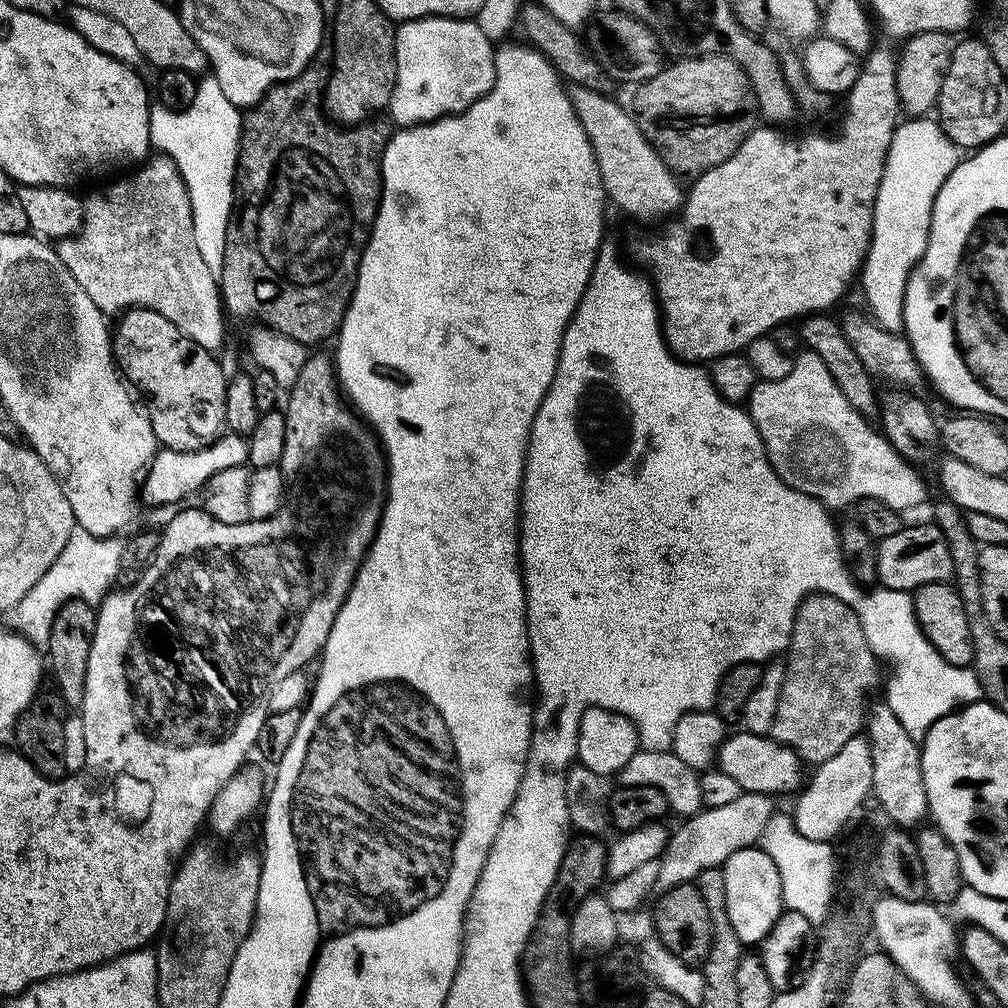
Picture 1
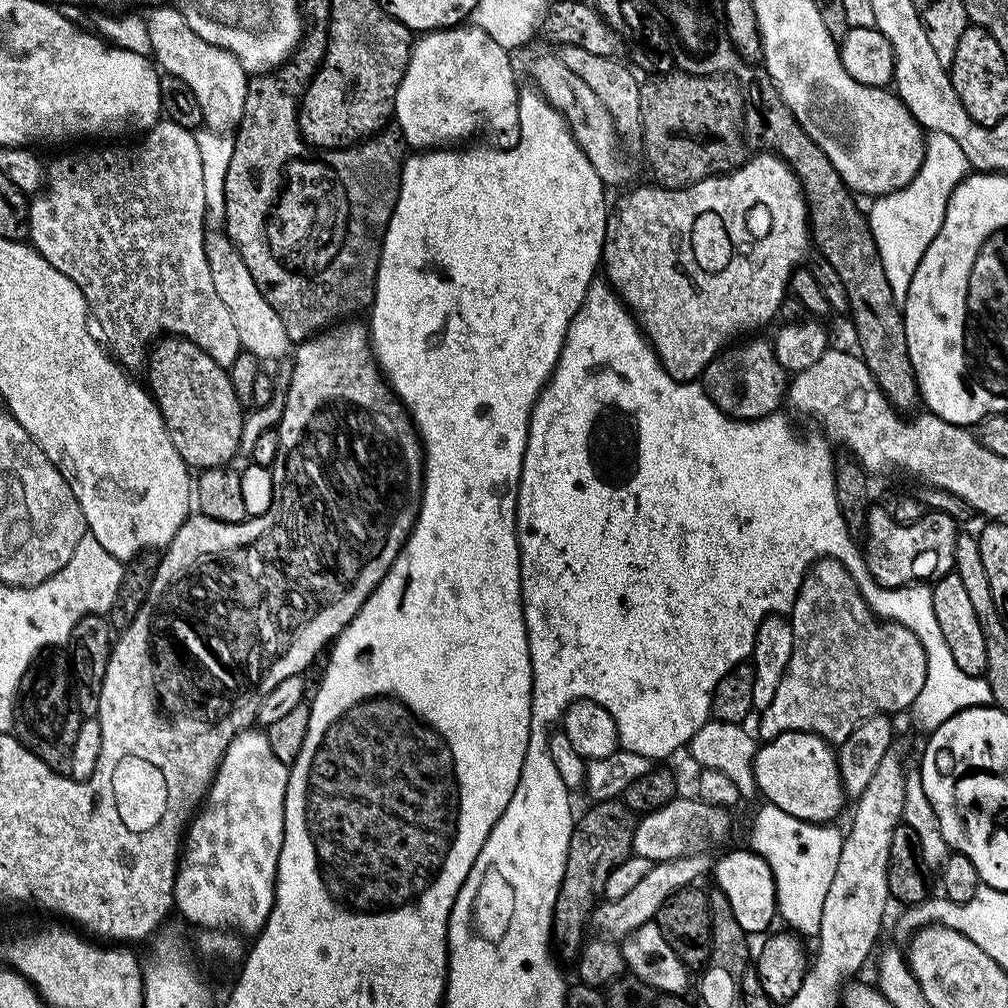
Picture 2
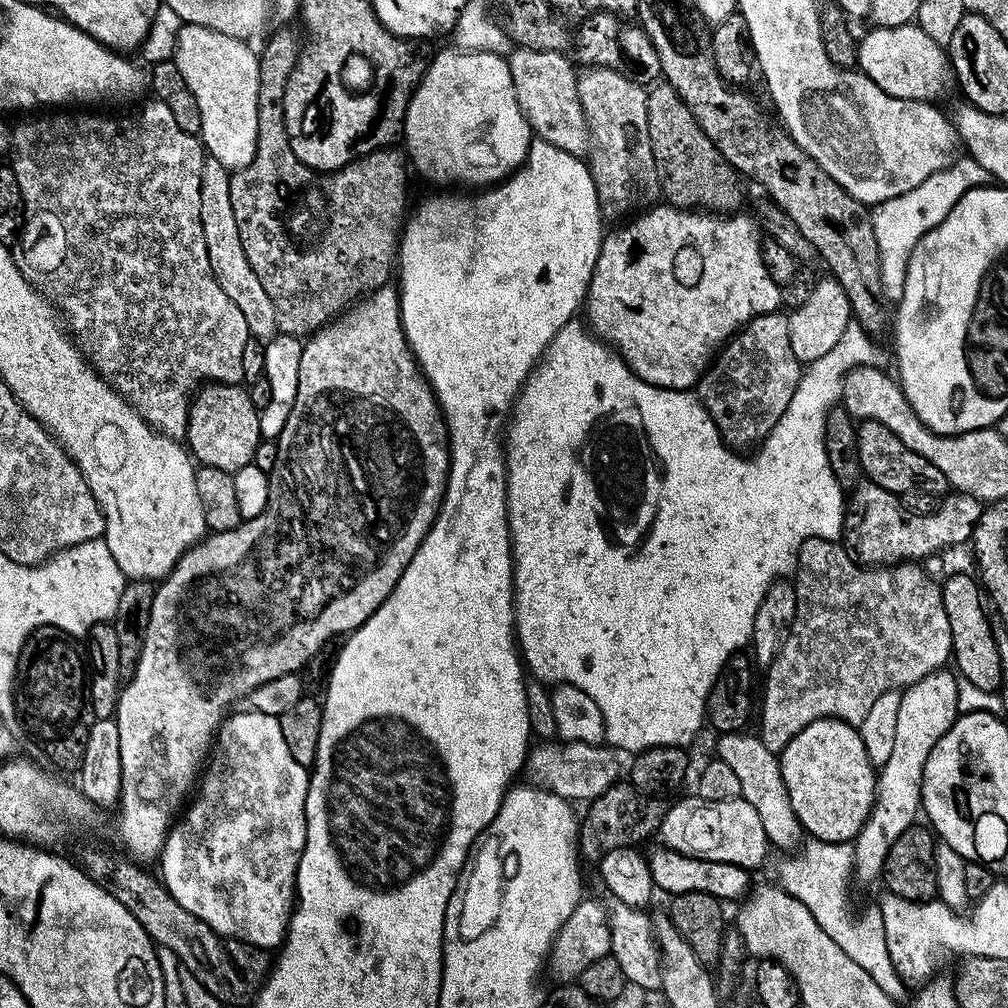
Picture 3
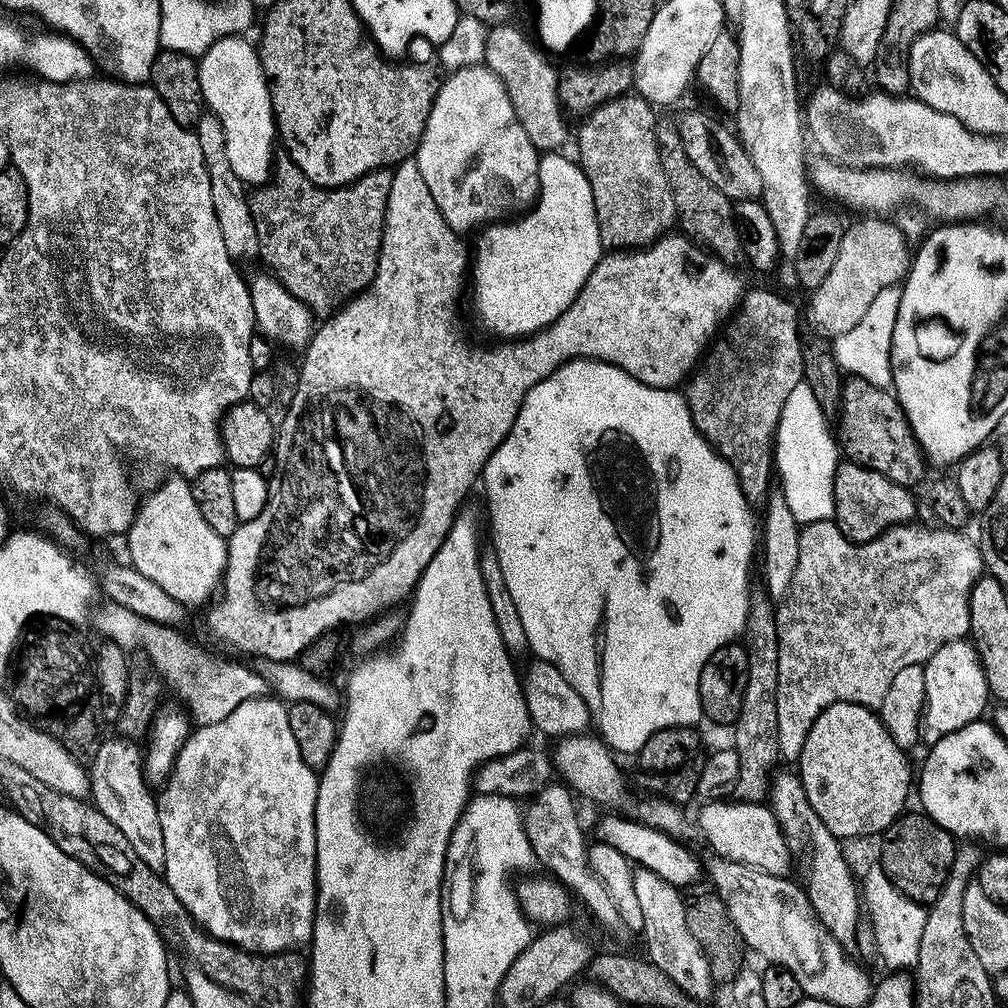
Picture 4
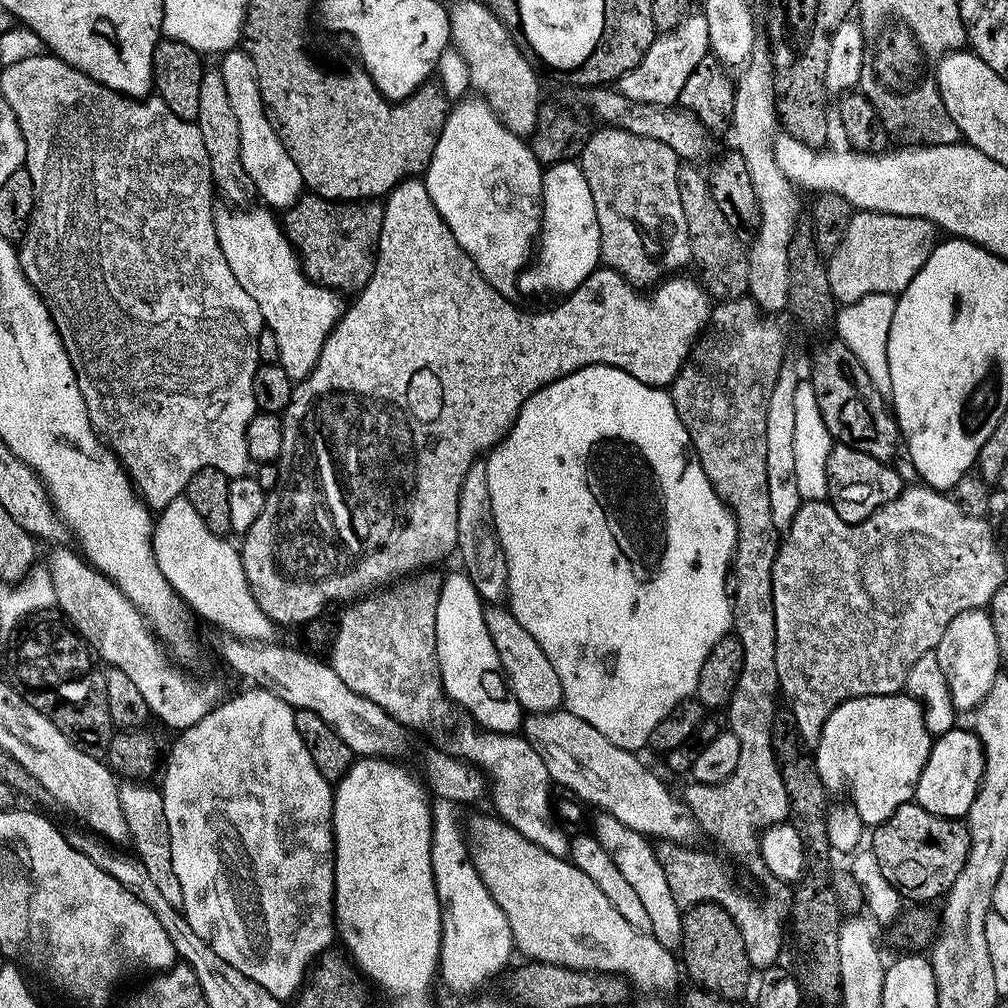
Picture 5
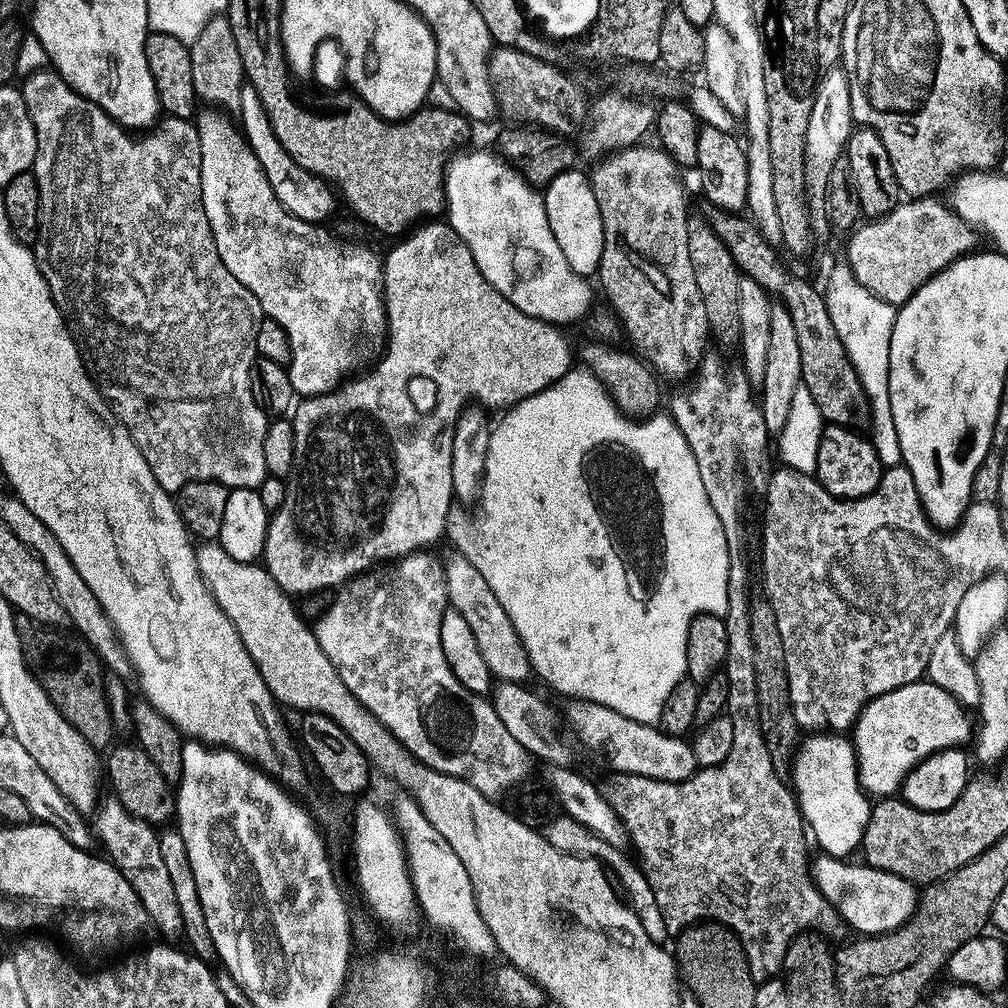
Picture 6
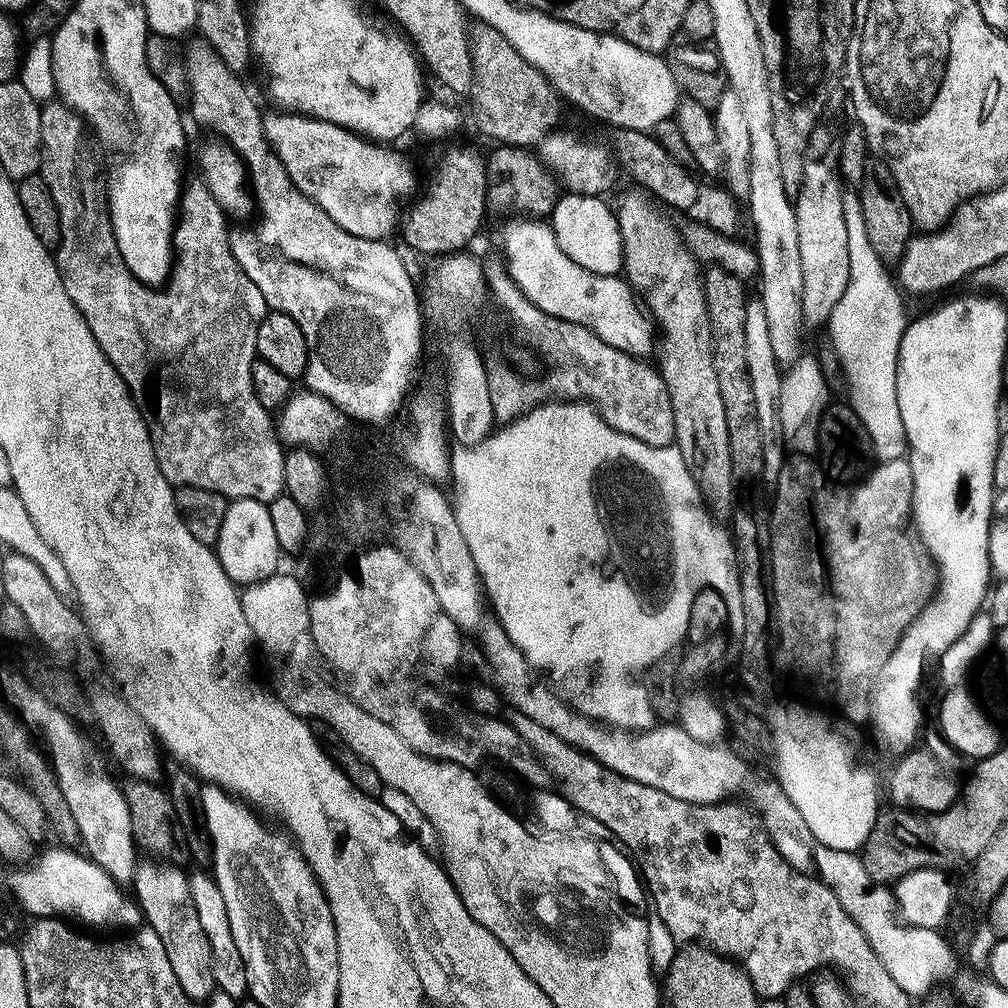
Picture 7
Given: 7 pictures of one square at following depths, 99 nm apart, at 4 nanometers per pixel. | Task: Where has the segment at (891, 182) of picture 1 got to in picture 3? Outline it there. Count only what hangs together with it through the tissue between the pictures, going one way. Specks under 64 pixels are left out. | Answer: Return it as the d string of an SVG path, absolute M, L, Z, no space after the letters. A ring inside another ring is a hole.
M960 158L942 171L930 174L930 178L922 182L922 186L914 186L914 190L906 190L906 194L898 198L890 198L875 205L872 225L875 230L875 240L878 242L882 294L887 301L899 303L902 290L905 288L905 274L910 254L916 249L917 242L931 229L937 228L969 190L991 185L993 180L990 172L977 160Z

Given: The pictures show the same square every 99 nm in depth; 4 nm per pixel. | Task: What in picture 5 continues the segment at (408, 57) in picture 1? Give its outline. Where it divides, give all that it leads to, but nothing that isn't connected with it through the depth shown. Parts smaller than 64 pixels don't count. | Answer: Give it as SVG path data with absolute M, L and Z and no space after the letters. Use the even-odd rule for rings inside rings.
M465 98L455 105L445 120L422 179L428 187L438 214L450 226L458 246L478 266L480 273L502 295L511 297L518 288L520 273L529 267L538 244L544 218L544 173L539 158L532 153L529 141L515 136L482 98Z

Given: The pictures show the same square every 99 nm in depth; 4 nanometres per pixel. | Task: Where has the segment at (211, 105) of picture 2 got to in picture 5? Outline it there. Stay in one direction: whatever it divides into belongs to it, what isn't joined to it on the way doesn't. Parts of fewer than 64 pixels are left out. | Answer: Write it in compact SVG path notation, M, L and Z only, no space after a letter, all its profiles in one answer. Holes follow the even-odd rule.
M231 50L223 53L223 64L219 70L225 78L226 91L230 96L230 105L234 108L238 126L241 127L241 160L245 172L256 187L256 196L269 209L287 210L300 199L305 191L302 174L298 174L298 166L294 166L294 158L290 158L288 148L282 146L278 134L270 126L264 113L264 103L256 85L256 72L252 61L242 50Z

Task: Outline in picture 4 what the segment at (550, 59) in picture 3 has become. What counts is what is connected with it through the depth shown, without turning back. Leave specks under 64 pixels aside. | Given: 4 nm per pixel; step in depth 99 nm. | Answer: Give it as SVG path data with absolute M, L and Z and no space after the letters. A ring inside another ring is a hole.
M513 23L498 24L487 29L484 64L506 86L514 114L518 114L518 122L522 122L526 134L530 134L530 142L534 142L541 153L552 154L563 149L560 147L567 142L569 121L560 107L557 69L552 69L551 62L543 56L545 53L537 48Z

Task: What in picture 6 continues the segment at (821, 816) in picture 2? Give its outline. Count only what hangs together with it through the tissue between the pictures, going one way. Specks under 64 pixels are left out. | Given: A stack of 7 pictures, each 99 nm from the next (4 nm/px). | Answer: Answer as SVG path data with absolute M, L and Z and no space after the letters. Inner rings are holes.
M927 678L872 699L852 727L861 788L874 798L893 797L903 787L905 777L926 757L964 745L974 732L964 710L953 695Z

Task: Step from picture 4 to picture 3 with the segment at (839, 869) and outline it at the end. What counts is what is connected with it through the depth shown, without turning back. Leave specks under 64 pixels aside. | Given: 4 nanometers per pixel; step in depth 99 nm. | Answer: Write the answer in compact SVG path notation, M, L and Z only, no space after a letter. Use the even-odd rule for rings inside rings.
M725 732L717 739L717 759L733 767L734 774L738 777L740 795L757 811L769 843L775 847L777 844L780 848L792 848L797 843L796 848L801 843L802 829L791 809L790 795L783 782L777 753L768 750L760 738L753 733L750 735L750 732Z

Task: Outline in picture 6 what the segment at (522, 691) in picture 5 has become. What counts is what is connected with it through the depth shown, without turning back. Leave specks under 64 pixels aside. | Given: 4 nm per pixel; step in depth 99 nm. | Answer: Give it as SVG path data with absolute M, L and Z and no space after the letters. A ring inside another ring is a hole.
M455 550L449 552L449 556L443 557L442 560L444 581L448 584L449 605L462 614L462 618L466 618L466 623L474 633L474 642L478 642L478 650L497 681L506 684L527 681L527 676L533 675L532 664L506 610L502 610L502 602L494 598L494 590L490 590L490 582L486 582L486 578L478 574L476 567L461 552Z

